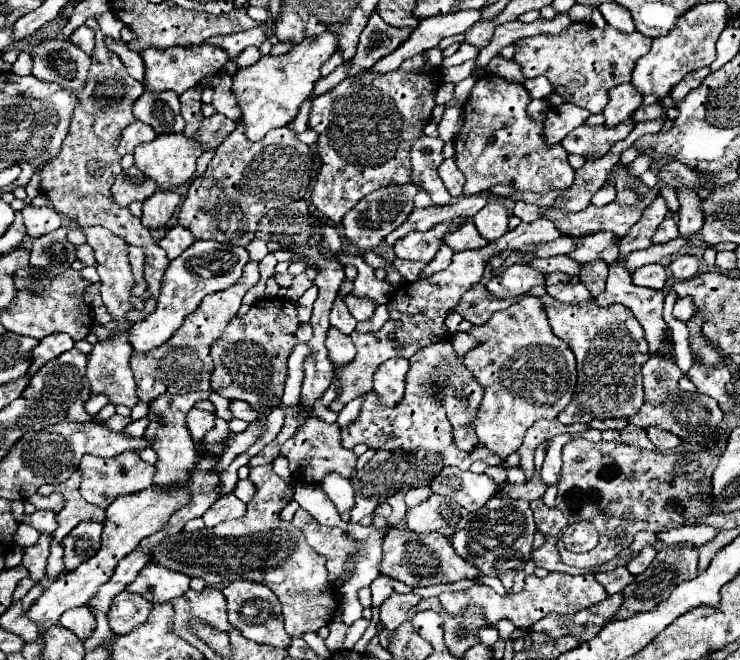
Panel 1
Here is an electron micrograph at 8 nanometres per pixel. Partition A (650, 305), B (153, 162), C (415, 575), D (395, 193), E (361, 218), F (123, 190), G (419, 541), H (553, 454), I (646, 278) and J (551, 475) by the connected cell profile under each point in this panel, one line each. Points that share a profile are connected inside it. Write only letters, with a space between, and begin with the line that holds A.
A
B
C G
D E
F
H J
I

